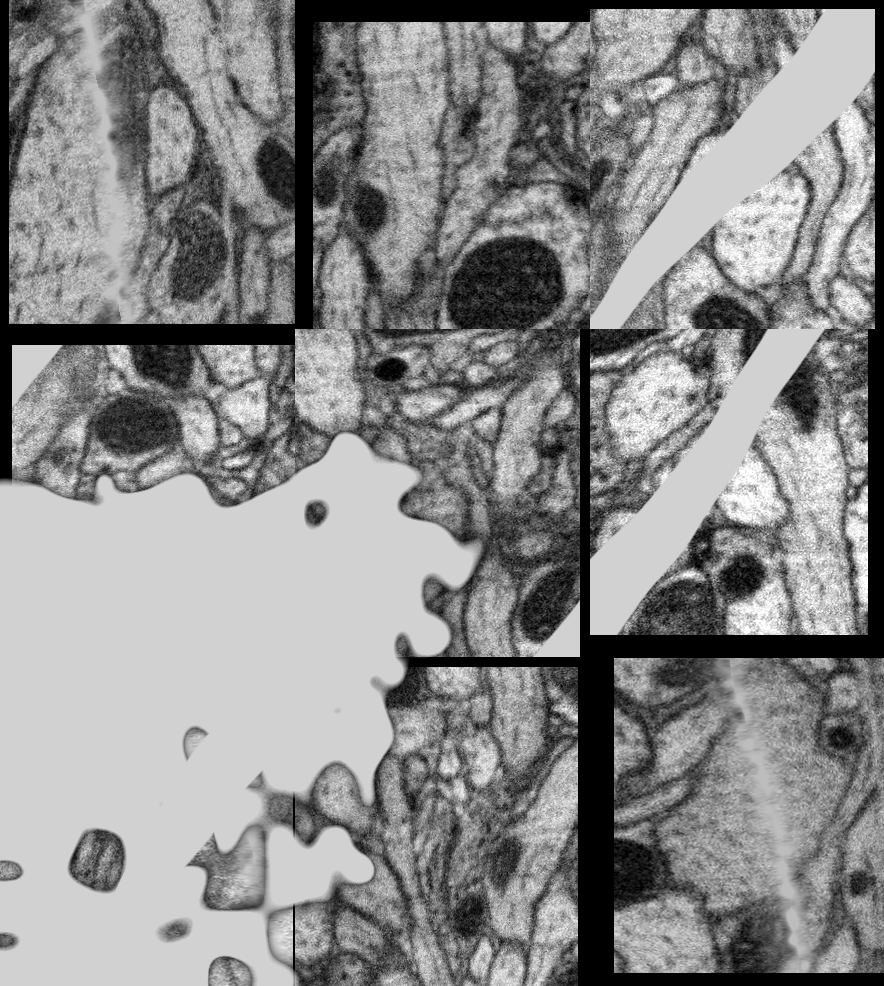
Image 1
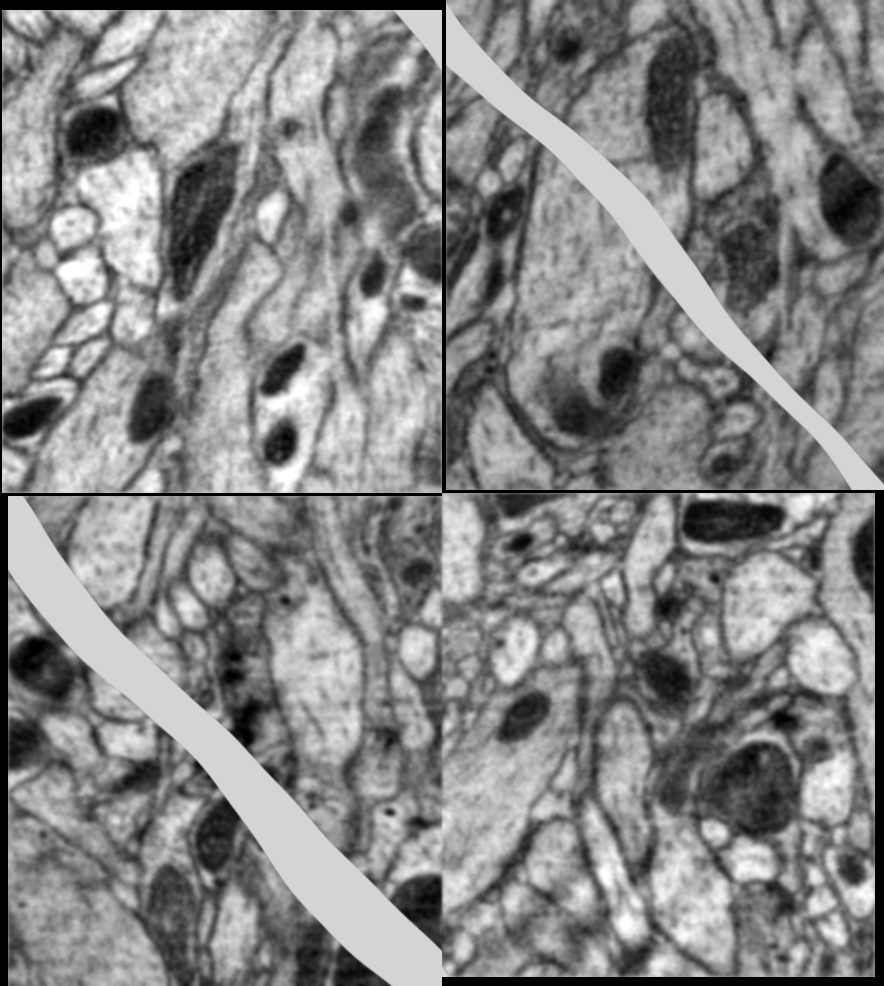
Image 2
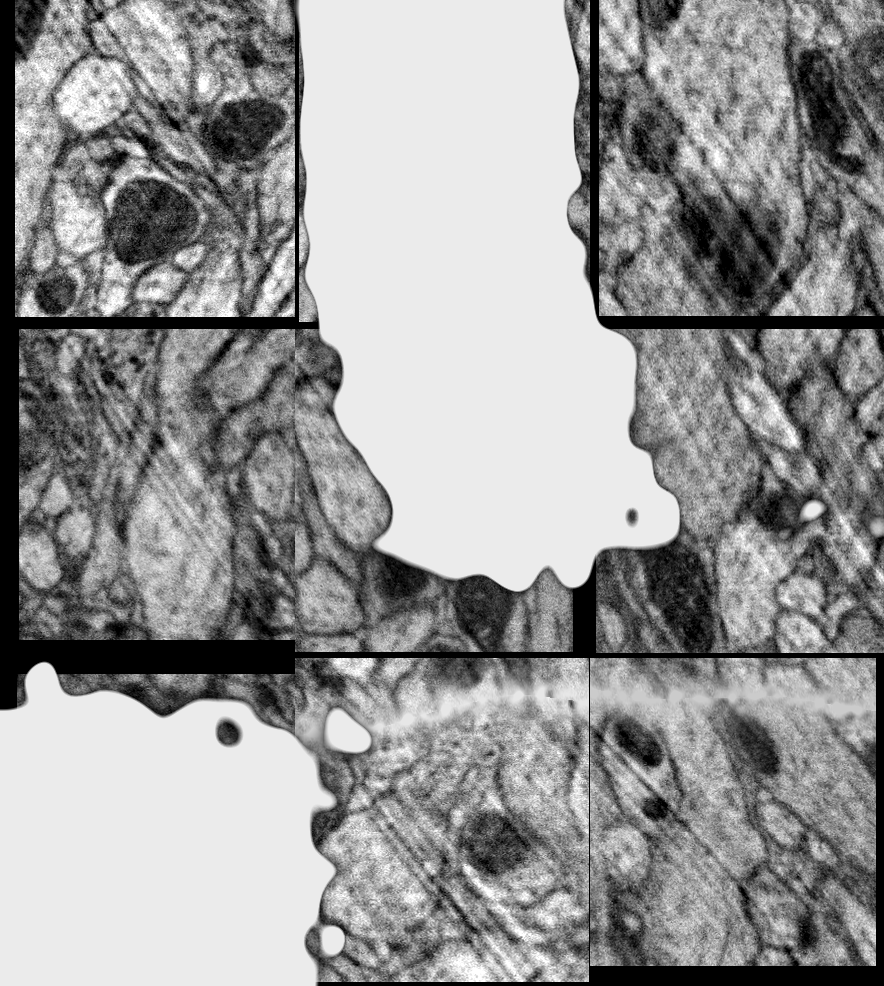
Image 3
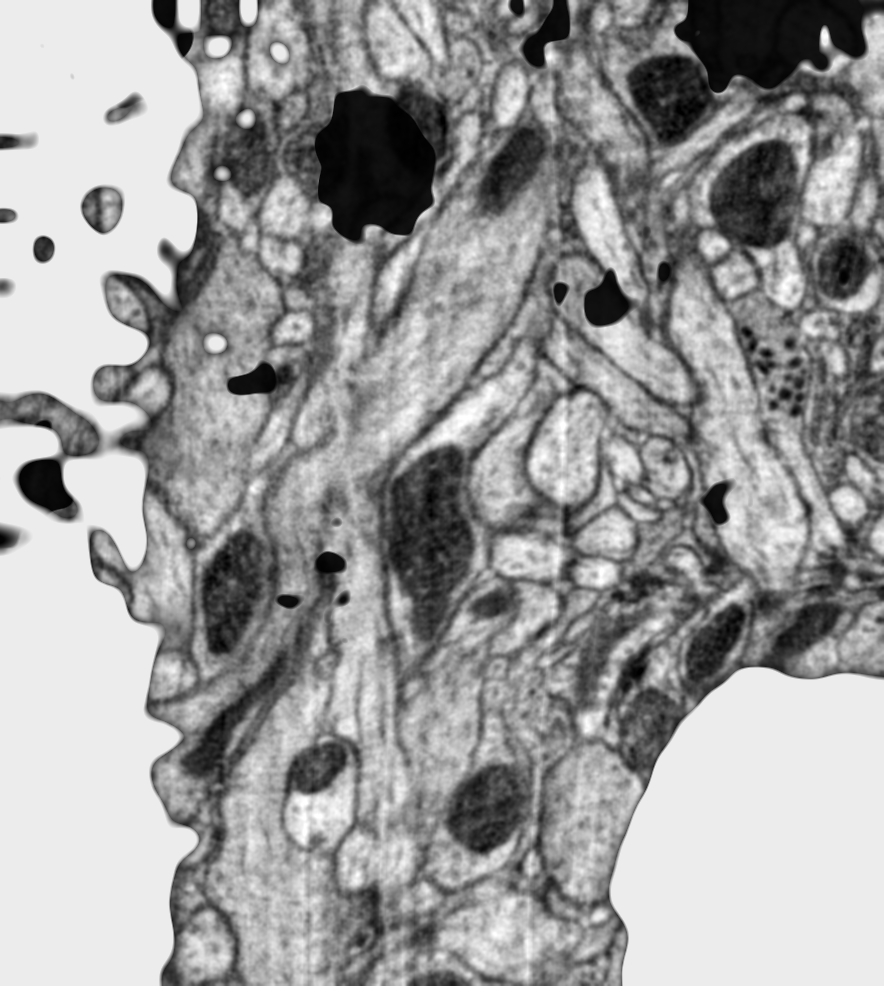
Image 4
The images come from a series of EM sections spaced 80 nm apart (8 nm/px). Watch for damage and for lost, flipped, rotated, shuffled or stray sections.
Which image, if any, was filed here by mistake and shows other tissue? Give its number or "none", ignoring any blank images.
none

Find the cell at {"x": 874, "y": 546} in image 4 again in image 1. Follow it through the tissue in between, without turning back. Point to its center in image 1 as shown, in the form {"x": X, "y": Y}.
{"x": 508, "y": 972}

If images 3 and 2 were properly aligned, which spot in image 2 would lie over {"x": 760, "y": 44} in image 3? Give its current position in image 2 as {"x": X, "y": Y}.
{"x": 554, "y": 188}

